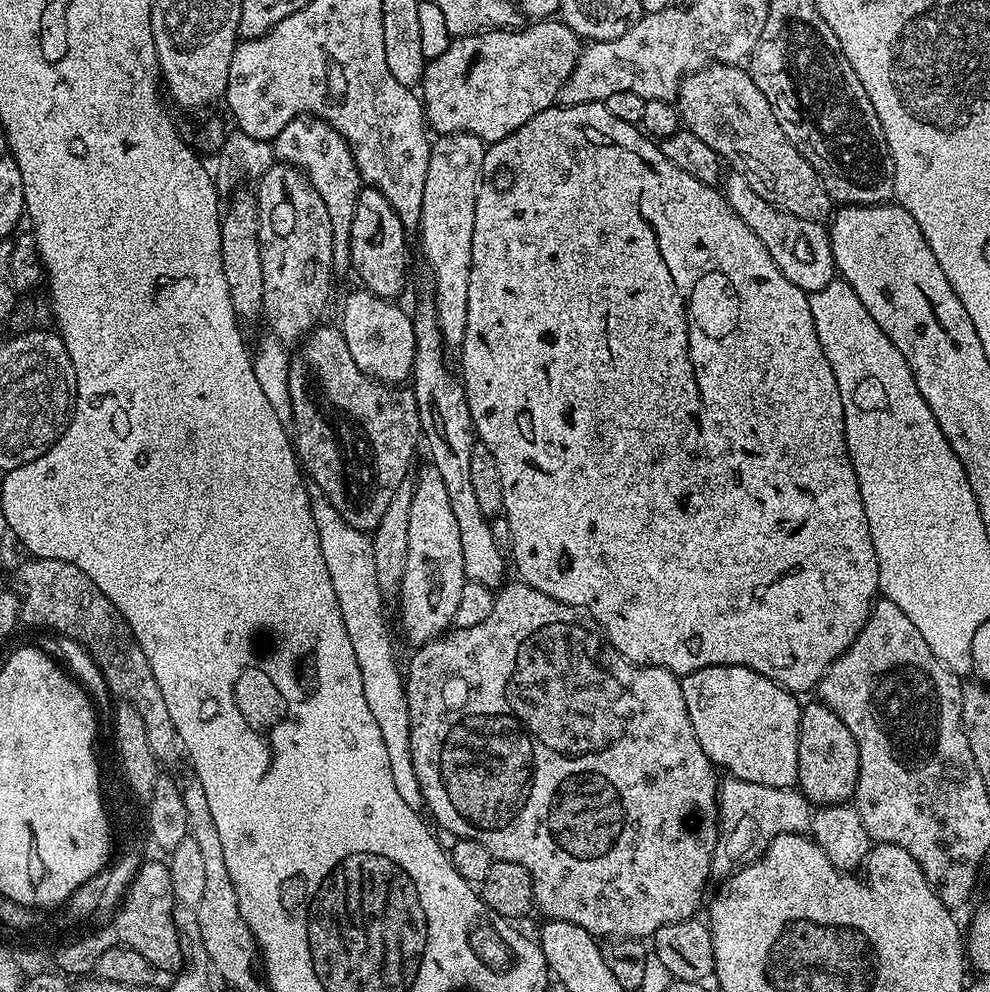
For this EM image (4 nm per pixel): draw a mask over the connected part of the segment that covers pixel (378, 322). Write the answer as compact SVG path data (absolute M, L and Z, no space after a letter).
M363 286L357 287L357 292L350 293L344 300L344 313L340 316L338 327L341 334L346 338L346 346L350 346L350 354L354 357L354 362L357 363L358 370L362 370L362 374L366 374L375 380L381 380L383 384L395 384L400 386L403 385L412 375L412 367L414 366L414 358L416 357L416 343L414 342L414 326L412 325L411 315L409 315L407 311L403 312L398 305L399 303L391 300L383 300L378 296L378 294L367 292Z

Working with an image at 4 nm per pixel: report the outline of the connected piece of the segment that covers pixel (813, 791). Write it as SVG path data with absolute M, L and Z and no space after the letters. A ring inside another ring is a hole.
M805 703L800 709L800 733L798 734L798 788L816 806L842 804L851 801L857 795L856 783L860 777L860 755L858 742L854 742L854 734L846 730L846 722L834 714L825 704Z

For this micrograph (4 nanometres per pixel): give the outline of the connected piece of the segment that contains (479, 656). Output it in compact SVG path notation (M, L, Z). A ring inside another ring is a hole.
M505 583L495 593L497 596L492 609L477 624L453 627L429 644L419 645L411 653L410 659L416 663L416 678L426 680L426 704L436 696L432 694L436 690L454 694L446 696L446 702L454 700L448 702L450 706L446 706L446 710L444 706L436 706L436 702L432 702L434 706L430 708L430 724L436 726L430 732L440 730L438 752L444 758L438 756L438 762L444 762L442 766L448 790L448 804L438 808L438 812L431 812L431 819L446 831L453 832L453 837L482 842L482 846L486 846L497 860L526 866L534 882L534 904L538 912L540 908L541 917L574 922L574 926L582 926L582 930L597 938L629 940L651 938L670 922L693 919L699 913L696 911L700 903L701 908L705 903L704 887L712 876L712 855L718 831L718 772L694 734L694 726L686 710L686 698L682 694L681 677L665 668L641 666L625 660L608 643L601 629L577 609L542 594L542 590L534 586L515 583Z

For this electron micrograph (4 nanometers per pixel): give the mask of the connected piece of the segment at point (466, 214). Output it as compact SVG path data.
M469 132L437 135L431 141L430 166L426 170L426 190L422 190L422 218L418 229L424 264L432 271L432 288L438 326L445 345L459 346L466 334L466 302L470 298L470 265L474 242L476 193L484 171L483 140Z

